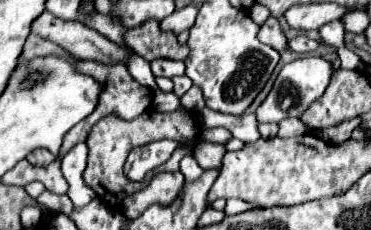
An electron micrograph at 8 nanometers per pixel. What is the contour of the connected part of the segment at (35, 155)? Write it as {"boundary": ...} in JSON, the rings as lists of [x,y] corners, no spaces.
{"boundary":[[[35,149],[35,151],[31,151],[31,153],[27,155],[27,159],[29,159],[31,163],[35,163],[35,165],[49,165],[55,157],[49,153],[49,149]]]}

